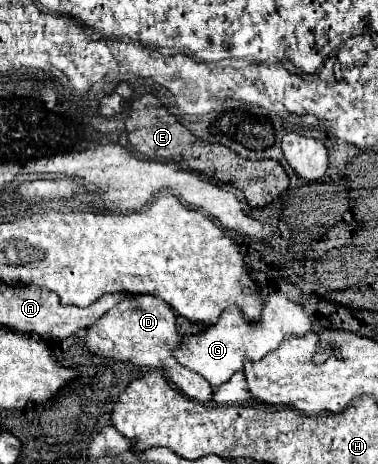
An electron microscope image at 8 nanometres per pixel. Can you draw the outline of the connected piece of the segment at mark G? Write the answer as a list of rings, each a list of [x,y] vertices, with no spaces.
[[[273,292],[267,296],[263,312],[261,312],[261,320],[255,326],[243,318],[243,314],[237,306],[229,306],[225,310],[225,314],[221,314],[217,324],[207,326],[207,330],[199,332],[199,334],[183,336],[181,344],[173,350],[173,356],[177,362],[181,362],[181,366],[203,376],[211,386],[221,386],[235,372],[241,370],[243,358],[261,360],[263,356],[267,356],[269,352],[279,348],[285,334],[299,336],[299,334],[309,332],[311,328],[313,328],[313,322],[299,304],[291,302],[281,292]]]

